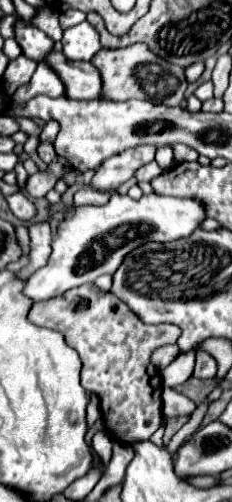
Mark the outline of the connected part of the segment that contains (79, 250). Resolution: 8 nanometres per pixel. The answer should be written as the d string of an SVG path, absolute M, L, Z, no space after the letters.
M114 194L104 206L80 206L70 218L60 222L48 264L32 274L32 278L24 284L24 296L36 304L60 296L74 286L94 282L100 274L114 274L124 256L134 248L150 240L172 242L176 238L186 238L202 224L204 218L204 204L196 198L160 194L142 196L140 200Z

